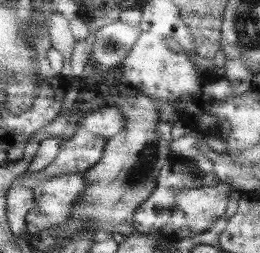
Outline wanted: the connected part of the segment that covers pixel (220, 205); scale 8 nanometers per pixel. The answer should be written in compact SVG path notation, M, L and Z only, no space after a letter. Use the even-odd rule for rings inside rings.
M218 182L213 186L201 186L175 193L175 206L183 214L192 236L208 230L216 219L223 216L228 197L234 190L228 184Z

